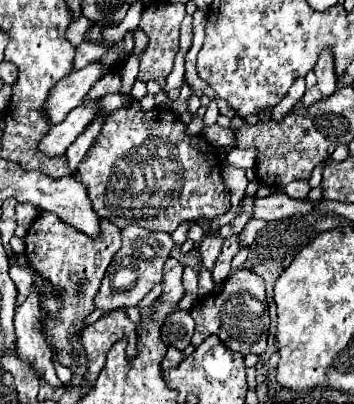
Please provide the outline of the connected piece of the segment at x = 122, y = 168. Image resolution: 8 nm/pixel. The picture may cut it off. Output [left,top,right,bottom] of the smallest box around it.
[74,101,232,233]

